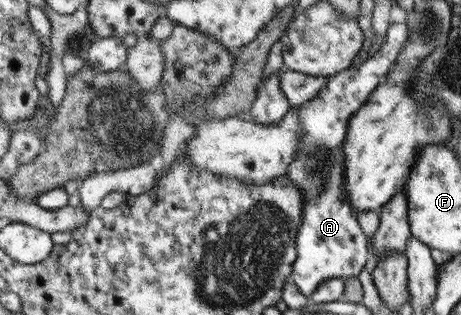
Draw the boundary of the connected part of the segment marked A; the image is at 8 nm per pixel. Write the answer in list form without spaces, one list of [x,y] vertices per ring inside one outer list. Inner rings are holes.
[[[391,23],[388,27],[386,43],[382,45],[378,55],[370,57],[366,63],[362,63],[358,68],[350,66],[344,72],[334,74],[329,82],[321,89],[310,101],[301,106],[299,116],[301,117],[301,126],[303,135],[299,139],[299,149],[286,171],[286,179],[292,185],[299,187],[305,193],[303,199],[303,223],[299,227],[297,236],[297,260],[293,263],[293,275],[291,281],[298,286],[300,293],[308,299],[317,291],[321,282],[330,278],[358,277],[362,269],[370,261],[369,245],[367,237],[360,227],[360,224],[352,217],[352,208],[349,204],[349,197],[345,192],[344,181],[346,181],[345,171],[345,153],[343,153],[342,144],[348,132],[348,123],[350,116],[362,107],[362,104],[368,101],[369,95],[381,84],[387,81],[387,75],[395,65],[396,57],[401,55],[408,38],[410,38],[410,29],[405,23]]]

